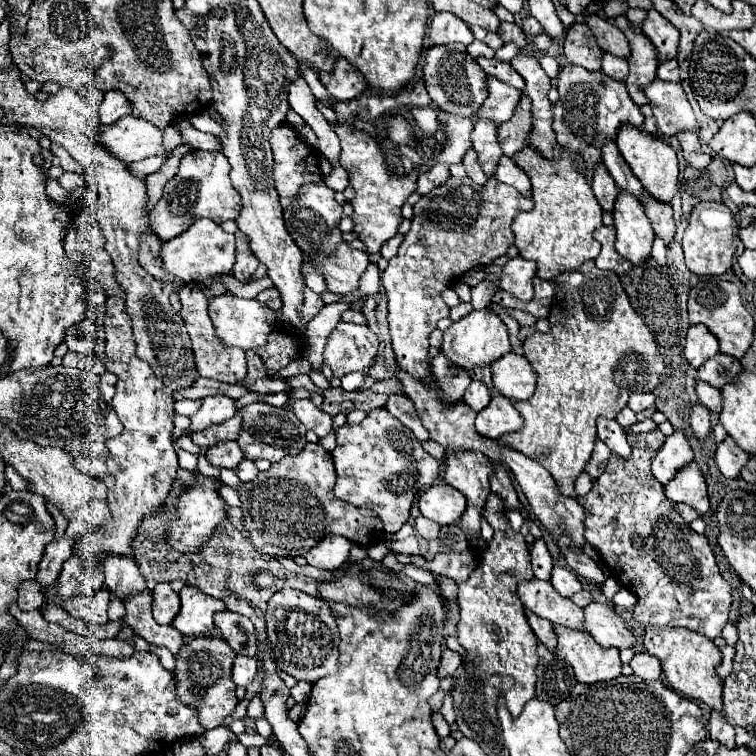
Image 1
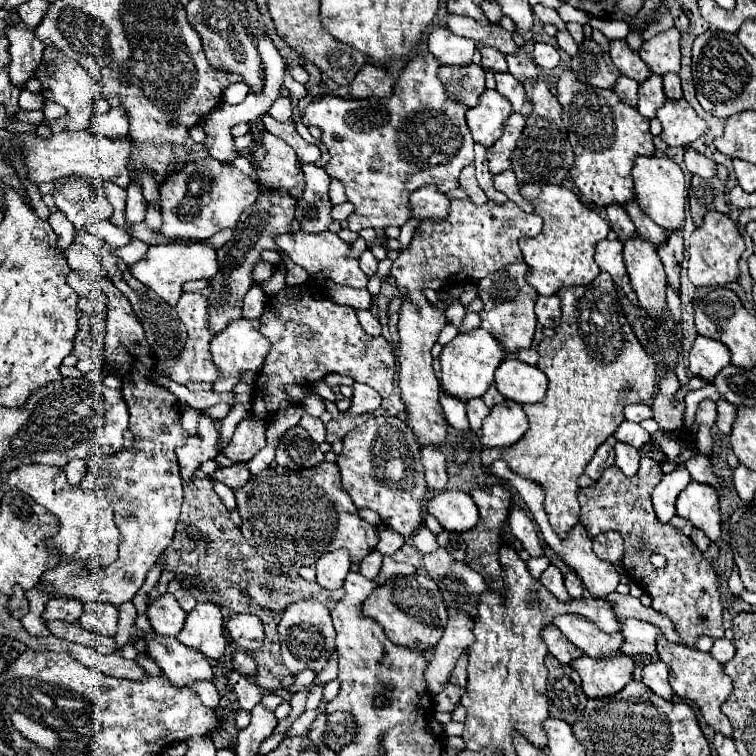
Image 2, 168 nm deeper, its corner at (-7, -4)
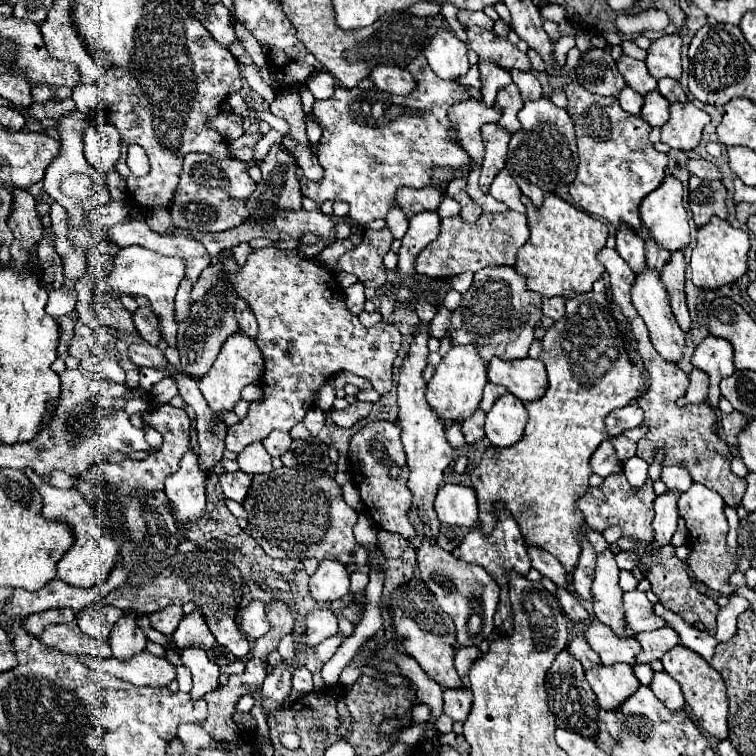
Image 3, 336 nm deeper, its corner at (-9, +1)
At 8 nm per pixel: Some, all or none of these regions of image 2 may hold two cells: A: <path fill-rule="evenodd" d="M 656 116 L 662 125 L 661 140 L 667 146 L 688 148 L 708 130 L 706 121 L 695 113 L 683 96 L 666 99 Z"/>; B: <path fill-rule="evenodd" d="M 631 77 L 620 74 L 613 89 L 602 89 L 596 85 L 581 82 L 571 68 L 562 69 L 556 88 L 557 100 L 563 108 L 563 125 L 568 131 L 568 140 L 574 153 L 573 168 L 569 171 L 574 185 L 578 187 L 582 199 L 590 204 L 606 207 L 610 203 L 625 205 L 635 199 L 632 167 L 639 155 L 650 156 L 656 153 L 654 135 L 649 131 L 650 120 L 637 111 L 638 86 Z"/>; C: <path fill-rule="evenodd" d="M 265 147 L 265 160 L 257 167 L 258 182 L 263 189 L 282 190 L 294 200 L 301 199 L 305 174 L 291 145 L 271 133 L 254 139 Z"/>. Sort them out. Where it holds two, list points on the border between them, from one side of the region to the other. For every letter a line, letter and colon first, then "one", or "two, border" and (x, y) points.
A: one
B: two, border (613, 89), (627, 104), (635, 106)
C: one

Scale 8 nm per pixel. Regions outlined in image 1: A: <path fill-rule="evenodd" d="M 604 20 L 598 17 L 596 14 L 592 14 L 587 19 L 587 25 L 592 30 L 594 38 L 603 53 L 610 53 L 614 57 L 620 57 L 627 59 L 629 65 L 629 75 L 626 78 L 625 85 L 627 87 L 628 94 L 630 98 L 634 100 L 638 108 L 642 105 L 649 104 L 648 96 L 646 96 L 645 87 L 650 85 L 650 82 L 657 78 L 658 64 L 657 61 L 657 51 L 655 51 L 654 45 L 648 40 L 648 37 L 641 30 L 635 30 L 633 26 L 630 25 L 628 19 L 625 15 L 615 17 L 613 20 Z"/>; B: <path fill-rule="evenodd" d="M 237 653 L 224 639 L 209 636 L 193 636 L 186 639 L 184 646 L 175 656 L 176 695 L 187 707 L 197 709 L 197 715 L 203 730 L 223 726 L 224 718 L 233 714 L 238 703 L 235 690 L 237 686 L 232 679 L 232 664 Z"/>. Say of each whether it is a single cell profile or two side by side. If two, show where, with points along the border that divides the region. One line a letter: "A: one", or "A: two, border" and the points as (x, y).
A: two, border (612, 23), (625, 36), (629, 45), (630, 53), (627, 58)
B: one

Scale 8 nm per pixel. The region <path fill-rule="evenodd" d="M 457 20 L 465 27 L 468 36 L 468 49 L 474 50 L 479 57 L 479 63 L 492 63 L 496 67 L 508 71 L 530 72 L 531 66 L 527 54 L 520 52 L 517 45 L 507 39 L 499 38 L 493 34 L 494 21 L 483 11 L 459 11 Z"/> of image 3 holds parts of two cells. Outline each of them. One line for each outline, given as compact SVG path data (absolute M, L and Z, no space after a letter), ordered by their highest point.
M459 11L457 20L464 27L479 27L493 31L494 21L483 11Z
M465 27L464 30L469 40L468 49L477 53L479 63L492 63L508 71L532 70L527 54L520 52L509 40L499 38L484 28Z

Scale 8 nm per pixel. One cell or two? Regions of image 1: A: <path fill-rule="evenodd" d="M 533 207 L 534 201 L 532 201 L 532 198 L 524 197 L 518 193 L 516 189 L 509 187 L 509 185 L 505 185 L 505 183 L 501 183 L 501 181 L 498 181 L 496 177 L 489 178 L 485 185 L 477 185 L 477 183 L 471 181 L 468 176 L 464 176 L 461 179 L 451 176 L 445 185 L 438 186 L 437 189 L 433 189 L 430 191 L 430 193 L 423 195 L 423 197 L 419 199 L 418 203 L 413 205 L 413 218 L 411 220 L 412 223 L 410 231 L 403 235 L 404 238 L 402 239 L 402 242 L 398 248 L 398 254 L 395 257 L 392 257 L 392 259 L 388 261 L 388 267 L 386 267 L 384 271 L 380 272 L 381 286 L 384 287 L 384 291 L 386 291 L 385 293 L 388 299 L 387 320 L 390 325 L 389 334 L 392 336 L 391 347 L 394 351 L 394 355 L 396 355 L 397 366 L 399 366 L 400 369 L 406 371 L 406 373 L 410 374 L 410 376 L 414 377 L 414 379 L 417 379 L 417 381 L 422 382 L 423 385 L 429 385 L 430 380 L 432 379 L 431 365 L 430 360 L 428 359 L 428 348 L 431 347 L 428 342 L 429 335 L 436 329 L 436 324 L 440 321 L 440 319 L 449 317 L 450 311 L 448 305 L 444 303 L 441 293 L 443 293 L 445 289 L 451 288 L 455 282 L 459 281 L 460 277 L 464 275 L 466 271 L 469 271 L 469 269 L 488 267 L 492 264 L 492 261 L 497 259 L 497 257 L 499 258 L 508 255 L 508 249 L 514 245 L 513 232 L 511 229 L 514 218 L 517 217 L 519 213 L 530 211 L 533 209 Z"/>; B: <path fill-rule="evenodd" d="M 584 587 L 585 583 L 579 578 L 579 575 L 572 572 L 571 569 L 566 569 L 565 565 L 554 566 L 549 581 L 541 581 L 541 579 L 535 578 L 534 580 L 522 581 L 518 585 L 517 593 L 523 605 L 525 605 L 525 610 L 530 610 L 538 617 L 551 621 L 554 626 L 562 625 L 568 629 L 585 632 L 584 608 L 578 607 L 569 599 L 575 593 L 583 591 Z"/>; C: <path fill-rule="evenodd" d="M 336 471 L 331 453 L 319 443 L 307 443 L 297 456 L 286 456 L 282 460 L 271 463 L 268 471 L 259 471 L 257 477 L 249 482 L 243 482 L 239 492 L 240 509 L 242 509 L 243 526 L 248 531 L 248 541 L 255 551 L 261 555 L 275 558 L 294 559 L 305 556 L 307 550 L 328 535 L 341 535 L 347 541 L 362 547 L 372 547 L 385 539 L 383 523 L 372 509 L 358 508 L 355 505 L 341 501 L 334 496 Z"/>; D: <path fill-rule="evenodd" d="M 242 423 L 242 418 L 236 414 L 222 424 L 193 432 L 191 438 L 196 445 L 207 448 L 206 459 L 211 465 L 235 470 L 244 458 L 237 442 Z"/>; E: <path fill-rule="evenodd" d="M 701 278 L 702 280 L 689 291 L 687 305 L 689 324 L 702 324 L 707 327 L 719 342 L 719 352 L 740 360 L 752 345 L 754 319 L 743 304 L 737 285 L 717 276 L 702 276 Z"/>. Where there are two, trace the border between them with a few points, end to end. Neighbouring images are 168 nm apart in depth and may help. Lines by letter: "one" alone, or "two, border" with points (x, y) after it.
A: one
B: two, border (549, 581), (563, 596), (568, 598)
C: one
D: two, border (236, 441), (226, 440), (207, 448)
E: one

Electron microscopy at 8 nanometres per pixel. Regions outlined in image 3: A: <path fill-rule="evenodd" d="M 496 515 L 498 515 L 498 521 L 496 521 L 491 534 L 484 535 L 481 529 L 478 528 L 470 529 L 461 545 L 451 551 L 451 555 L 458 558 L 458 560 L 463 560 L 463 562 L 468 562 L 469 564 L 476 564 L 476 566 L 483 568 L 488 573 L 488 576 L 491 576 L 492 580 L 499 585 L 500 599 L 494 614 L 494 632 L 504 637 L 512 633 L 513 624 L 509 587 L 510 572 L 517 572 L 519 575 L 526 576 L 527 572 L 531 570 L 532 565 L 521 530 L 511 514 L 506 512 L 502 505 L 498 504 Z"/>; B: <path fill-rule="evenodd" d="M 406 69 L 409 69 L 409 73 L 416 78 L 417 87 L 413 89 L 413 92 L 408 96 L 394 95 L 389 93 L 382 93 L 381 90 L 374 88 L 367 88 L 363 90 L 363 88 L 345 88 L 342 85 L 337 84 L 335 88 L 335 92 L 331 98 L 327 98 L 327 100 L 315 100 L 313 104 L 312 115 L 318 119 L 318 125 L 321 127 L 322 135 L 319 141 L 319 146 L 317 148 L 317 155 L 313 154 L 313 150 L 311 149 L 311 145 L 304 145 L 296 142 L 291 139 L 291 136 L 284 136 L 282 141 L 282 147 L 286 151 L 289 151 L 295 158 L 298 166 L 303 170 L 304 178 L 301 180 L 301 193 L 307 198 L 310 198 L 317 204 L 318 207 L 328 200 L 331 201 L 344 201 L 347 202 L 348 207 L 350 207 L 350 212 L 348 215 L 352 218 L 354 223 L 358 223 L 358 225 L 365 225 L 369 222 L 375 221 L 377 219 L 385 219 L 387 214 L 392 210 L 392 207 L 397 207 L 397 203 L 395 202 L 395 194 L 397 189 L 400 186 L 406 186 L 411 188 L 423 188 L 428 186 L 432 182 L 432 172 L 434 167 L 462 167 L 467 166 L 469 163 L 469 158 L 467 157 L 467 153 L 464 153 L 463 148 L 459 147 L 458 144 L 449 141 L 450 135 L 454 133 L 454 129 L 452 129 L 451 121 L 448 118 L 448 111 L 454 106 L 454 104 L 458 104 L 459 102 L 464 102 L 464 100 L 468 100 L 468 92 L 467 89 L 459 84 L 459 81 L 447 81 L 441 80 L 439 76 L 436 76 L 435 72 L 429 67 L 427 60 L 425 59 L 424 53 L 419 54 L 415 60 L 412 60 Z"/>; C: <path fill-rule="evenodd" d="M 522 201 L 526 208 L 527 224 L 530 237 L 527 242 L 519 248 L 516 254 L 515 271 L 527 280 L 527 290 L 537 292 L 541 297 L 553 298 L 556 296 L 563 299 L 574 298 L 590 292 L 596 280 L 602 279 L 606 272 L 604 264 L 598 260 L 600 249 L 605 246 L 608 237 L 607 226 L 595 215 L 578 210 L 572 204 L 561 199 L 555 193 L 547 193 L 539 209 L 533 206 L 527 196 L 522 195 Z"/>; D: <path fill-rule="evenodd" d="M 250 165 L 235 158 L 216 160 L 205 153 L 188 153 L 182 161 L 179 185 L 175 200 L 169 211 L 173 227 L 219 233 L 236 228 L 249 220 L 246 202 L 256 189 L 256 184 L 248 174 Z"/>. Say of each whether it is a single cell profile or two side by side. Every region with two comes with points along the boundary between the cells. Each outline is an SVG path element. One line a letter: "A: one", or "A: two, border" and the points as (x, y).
A: one
B: two, border (316, 155), (323, 171), (322, 176), (316, 180), (305, 177)
C: one
D: one

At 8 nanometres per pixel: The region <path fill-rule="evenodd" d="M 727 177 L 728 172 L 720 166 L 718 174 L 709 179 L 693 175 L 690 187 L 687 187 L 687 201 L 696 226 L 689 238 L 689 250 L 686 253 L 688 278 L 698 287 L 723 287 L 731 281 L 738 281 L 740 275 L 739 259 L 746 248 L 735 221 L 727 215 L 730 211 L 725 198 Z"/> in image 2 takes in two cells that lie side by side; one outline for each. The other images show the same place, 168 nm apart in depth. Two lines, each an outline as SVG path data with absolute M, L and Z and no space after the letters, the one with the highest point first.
M720 166L714 177L703 179L693 175L691 178L690 187L687 187L687 201L695 226L702 224L704 215L709 211L729 213L730 208L725 198L727 177L728 172Z
M709 211L704 215L703 222L696 226L689 238L688 278L698 287L723 287L731 281L738 281L740 275L739 259L745 251L744 239L737 225L729 215L718 211Z

